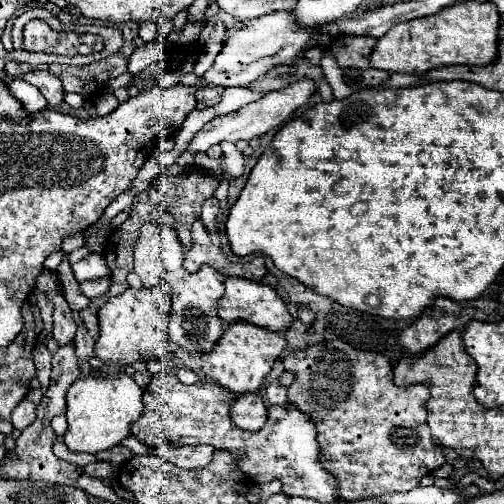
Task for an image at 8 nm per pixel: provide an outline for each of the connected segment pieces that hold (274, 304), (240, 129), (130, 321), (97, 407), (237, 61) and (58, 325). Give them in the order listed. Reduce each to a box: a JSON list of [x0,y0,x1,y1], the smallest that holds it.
[[217,278,293,332],[177,78,315,168],[95,288,171,366],[63,374,143,454],[201,12,315,86],[47,292,77,346]]

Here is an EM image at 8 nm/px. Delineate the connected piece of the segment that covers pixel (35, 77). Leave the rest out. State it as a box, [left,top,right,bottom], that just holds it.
[19,71,63,106]

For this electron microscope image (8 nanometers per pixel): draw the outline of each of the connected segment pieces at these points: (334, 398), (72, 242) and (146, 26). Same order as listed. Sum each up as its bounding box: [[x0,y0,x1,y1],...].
[[283,344,445,500],[63,233,85,254],[139,22,157,42]]

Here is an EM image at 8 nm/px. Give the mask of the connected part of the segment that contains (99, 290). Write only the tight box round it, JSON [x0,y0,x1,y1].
[81,278,109,298]

